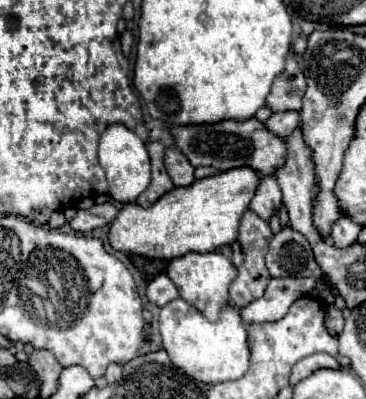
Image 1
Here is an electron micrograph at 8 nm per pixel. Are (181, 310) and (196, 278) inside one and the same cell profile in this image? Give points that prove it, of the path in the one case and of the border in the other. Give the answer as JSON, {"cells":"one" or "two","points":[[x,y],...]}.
{"cells":"two","points":[[180,297],[194,308],[200,310],[211,321],[218,319],[221,307],[231,303]]}

